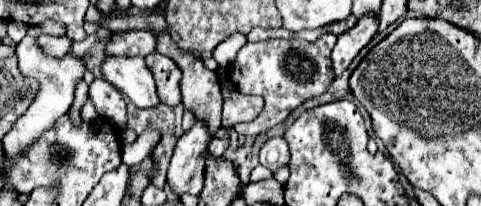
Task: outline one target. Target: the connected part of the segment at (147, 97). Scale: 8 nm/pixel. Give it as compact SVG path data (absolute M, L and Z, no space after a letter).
M106 58L102 66L104 78L126 94L138 108L154 108L160 104L152 72L144 58Z

